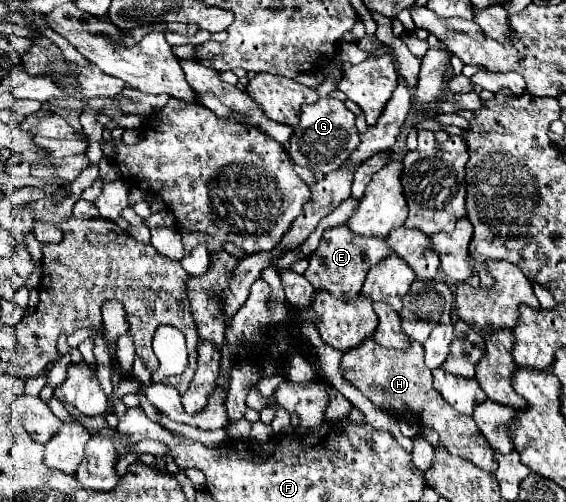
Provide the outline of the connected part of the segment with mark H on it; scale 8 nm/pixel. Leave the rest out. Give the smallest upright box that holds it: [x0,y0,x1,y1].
[341,339,495,473]

